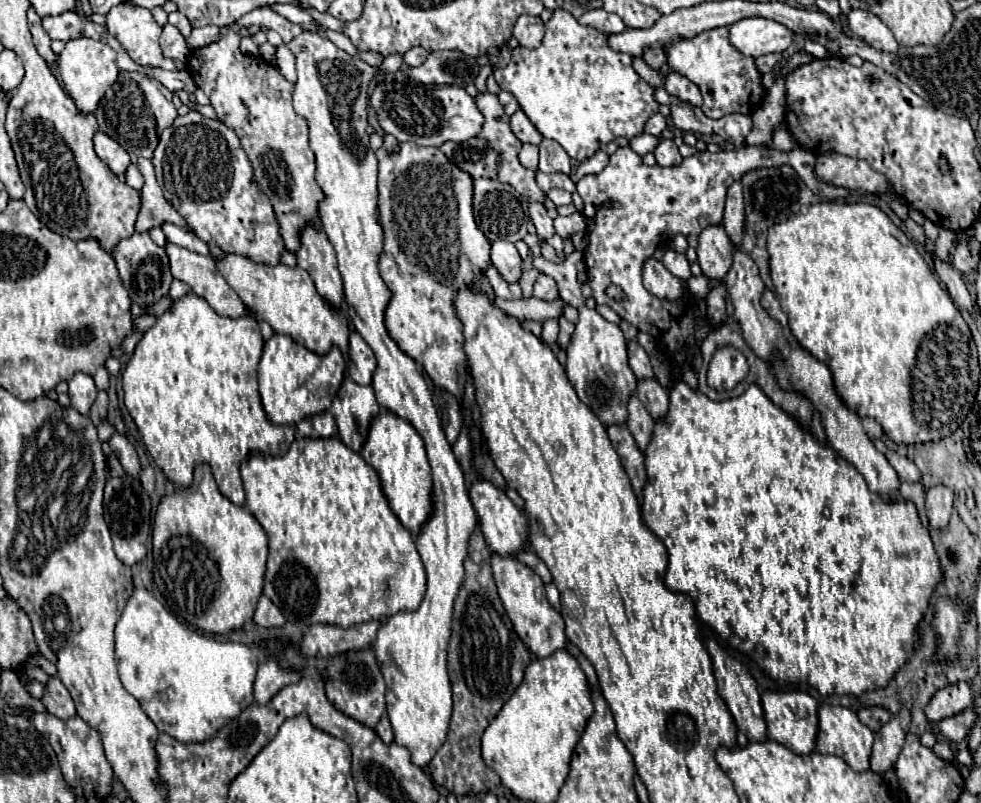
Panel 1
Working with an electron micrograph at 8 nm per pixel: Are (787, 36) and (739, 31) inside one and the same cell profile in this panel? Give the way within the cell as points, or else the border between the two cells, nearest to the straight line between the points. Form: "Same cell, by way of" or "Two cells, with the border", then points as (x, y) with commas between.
Same cell, by way of (782, 31), (762, 34), (752, 34), (746, 27)

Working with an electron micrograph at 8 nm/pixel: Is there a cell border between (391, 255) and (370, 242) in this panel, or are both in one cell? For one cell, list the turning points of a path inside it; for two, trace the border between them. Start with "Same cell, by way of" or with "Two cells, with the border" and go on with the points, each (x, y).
Two cells, with the border (378, 189), (376, 212), (383, 228), (384, 239), (383, 250), (378, 260), (378, 268), (381, 279), (383, 279), (391, 292), (389, 304), (385, 310)

